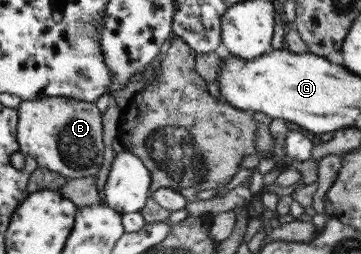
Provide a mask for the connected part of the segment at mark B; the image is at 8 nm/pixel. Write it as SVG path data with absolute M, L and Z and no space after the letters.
M48 97L21 101L17 108L16 138L19 152L30 156L38 166L69 179L95 176L104 160L102 154L102 114L95 103L72 97Z

